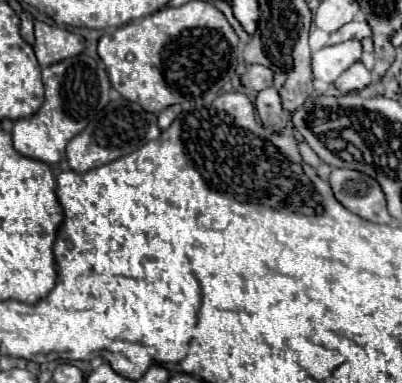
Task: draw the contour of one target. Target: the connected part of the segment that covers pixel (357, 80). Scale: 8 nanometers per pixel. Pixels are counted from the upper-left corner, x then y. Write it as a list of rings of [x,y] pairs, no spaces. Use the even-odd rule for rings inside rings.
[[[355,62],[349,70],[345,70],[345,72],[335,80],[335,88],[341,90],[343,94],[363,90],[363,88],[369,86],[369,84],[371,84],[371,72],[363,66],[363,62]]]

